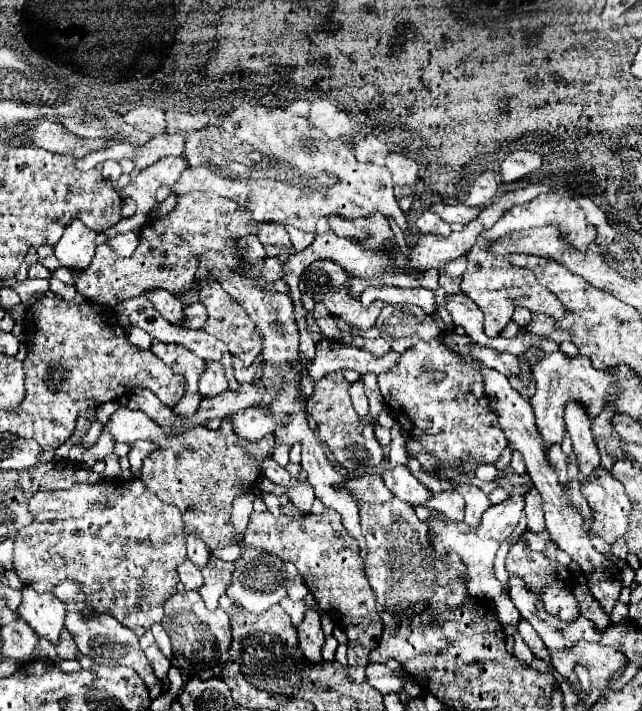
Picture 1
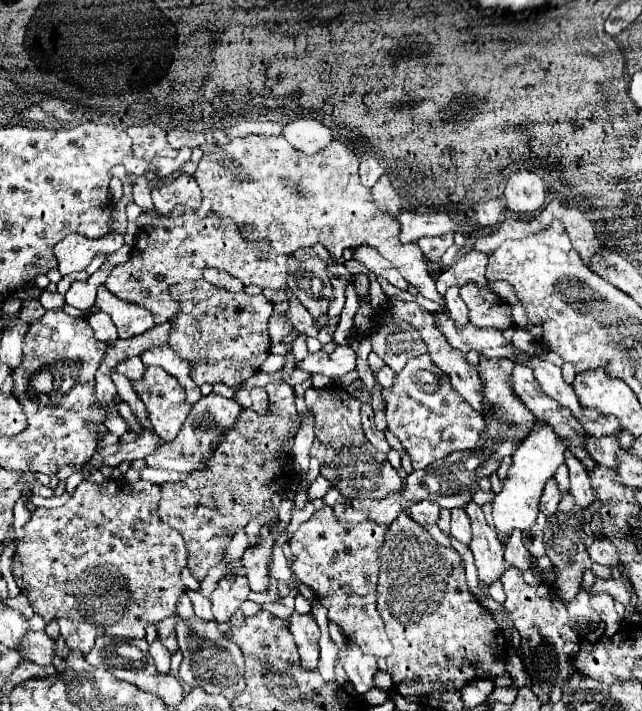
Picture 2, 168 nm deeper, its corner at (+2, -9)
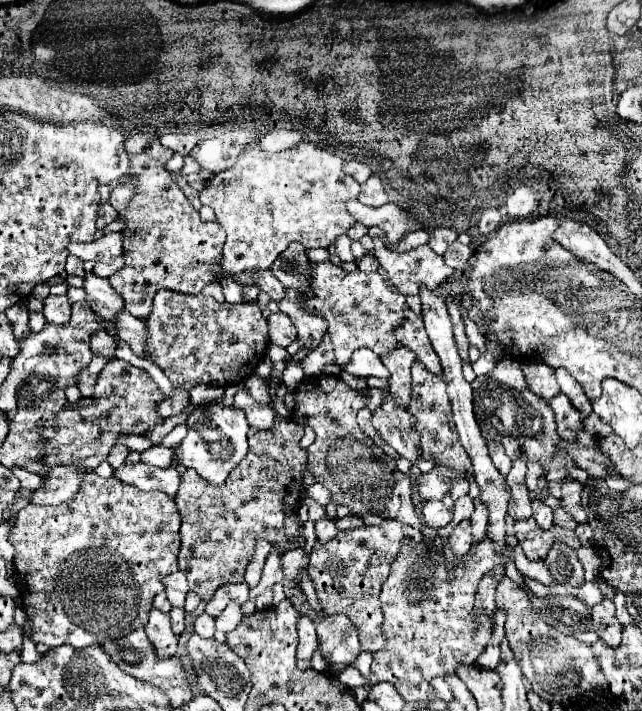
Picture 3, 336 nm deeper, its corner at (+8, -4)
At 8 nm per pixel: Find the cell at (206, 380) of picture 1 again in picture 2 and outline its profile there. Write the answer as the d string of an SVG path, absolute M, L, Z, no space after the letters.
M210 393L210 395L202 397L198 403L192 405L192 411L188 413L186 423L184 423L182 431L178 433L178 437L174 441L170 441L170 443L164 443L160 449L144 459L146 467L170 469L170 471L186 471L186 473L192 473L194 469L202 469L206 457L220 443L222 435L234 425L240 409L242 407L234 399L226 399L226 397L216 395L216 393Z

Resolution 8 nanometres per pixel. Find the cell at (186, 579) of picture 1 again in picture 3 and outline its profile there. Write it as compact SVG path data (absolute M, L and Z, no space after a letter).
M206 612L200 614L200 616L196 618L196 622L194 622L194 632L196 632L198 636L202 636L202 638L212 638L214 632L216 632L216 628L214 628L214 618L208 616Z

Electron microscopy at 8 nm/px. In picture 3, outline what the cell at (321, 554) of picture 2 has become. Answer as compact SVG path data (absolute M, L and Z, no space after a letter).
M384 520L378 526L362 526L362 528L354 528L354 530L346 530L346 532L338 532L338 536L326 544L316 544L312 548L310 554L310 576L318 594L318 602L322 606L322 610L326 614L346 614L352 624L358 628L360 632L360 648L366 652L378 652L384 646L384 636L382 636L382 606L380 606L380 590L382 590L382 582L388 578L390 574L390 564L394 562L394 558L398 556L402 544L408 544L410 540L422 542L422 532L414 530L410 526L404 526L396 520Z

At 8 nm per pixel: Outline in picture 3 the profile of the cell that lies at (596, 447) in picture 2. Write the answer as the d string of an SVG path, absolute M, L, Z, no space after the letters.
M556 394L554 398L548 400L550 408L554 410L556 416L556 424L558 424L558 434L564 440L574 440L576 432L584 430L582 428L582 420L580 420L580 412L572 406L572 402L568 400L566 394Z

